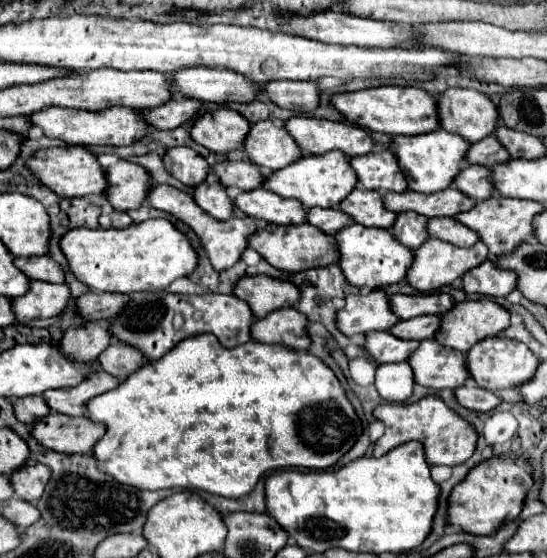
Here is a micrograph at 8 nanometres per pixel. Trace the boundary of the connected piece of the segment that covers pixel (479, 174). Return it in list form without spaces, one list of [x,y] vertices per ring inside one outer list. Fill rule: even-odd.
[[[464,165],[462,171],[458,173],[454,185],[462,193],[476,199],[476,203],[480,203],[480,201],[492,197],[494,191],[496,191],[490,175],[492,175],[492,171],[482,167],[482,165]]]

